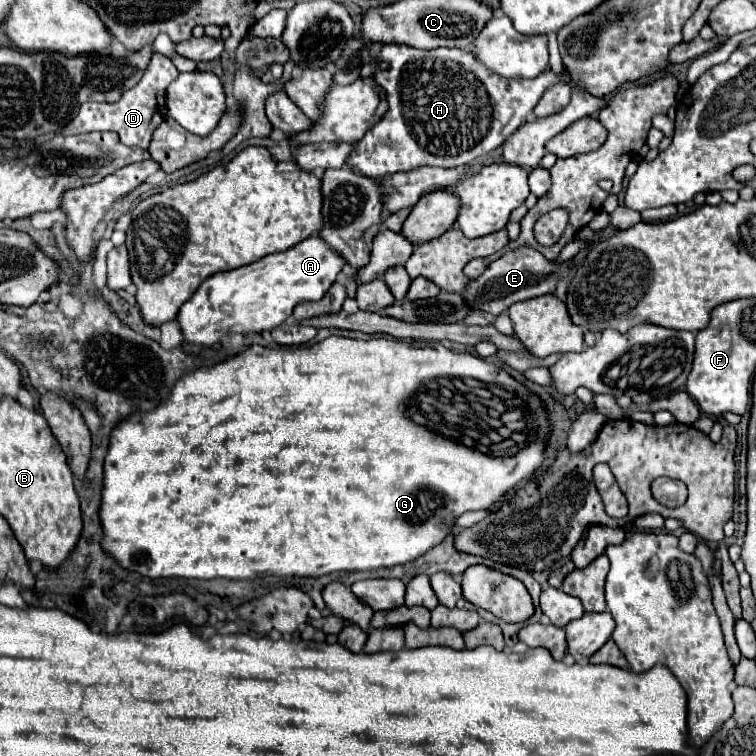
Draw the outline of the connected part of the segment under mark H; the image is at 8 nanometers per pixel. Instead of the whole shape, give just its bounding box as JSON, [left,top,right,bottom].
[346,43,560,179]

